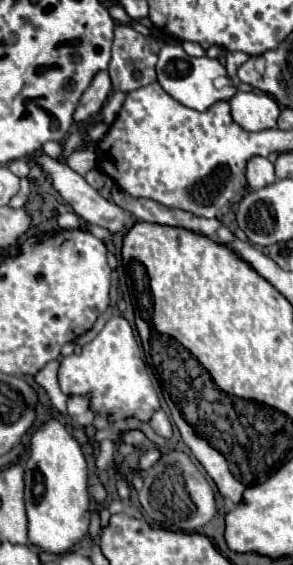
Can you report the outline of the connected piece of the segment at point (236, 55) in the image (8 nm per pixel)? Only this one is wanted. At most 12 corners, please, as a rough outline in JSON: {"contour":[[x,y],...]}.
{"contour":[[241,52],[227,54],[227,72],[229,78],[235,78],[239,64],[245,62],[247,56]]}

